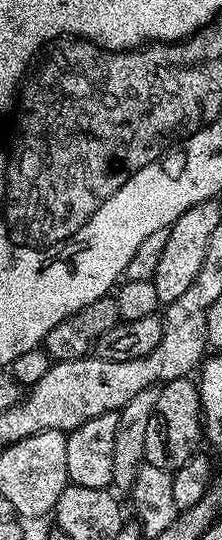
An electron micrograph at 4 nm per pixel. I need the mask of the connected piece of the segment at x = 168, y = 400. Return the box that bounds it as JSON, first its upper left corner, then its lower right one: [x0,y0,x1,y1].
[144,377,203,471]

